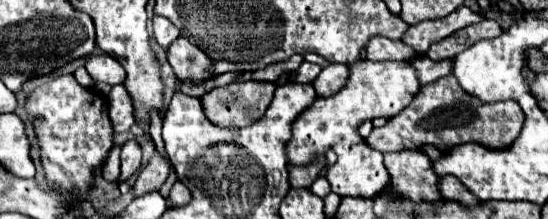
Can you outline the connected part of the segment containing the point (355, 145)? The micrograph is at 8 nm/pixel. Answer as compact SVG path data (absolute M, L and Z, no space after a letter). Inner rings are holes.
M371 60L353 64L347 84L337 94L329 98L319 96L315 104L301 112L299 118L293 122L293 136L289 140L289 146L285 146L287 162L291 166L309 166L313 164L313 160L333 150L337 154L337 161L326 174L331 190L341 197L377 198L385 188L389 188L391 176L383 164L383 154L371 150L357 128L365 120L373 120L379 116L397 116L415 98L417 92L419 80L411 64Z

